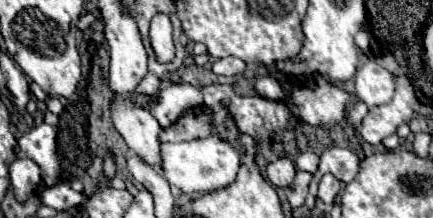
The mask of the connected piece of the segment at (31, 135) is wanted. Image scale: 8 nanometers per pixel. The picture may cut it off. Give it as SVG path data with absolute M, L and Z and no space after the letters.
M48 123L34 127L18 139L18 149L22 155L30 157L42 169L42 179L46 187L52 187L60 175L60 163L56 157L56 131Z

